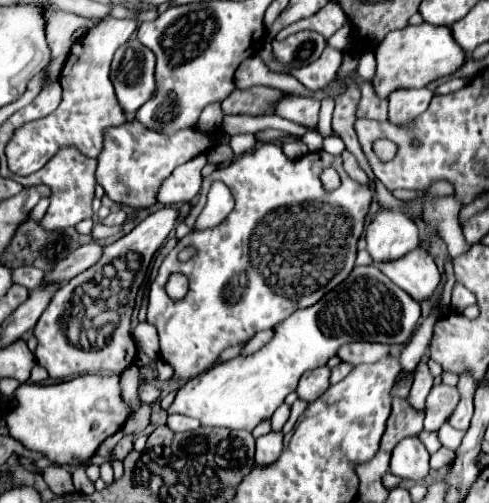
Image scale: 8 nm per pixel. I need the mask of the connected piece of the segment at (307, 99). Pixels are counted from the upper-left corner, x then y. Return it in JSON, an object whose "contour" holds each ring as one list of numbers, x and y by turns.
{"contour":[[283,92,283,96,273,106,275,108,273,114,281,116,285,120,293,120,297,124,313,128,313,126,317,126,319,106,321,106,321,102,317,98,313,98,313,96]]}

